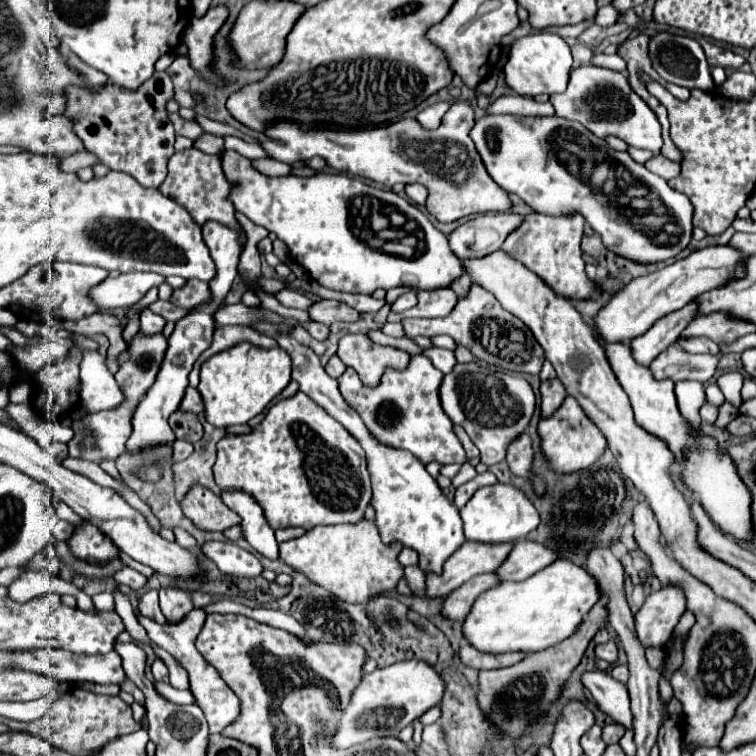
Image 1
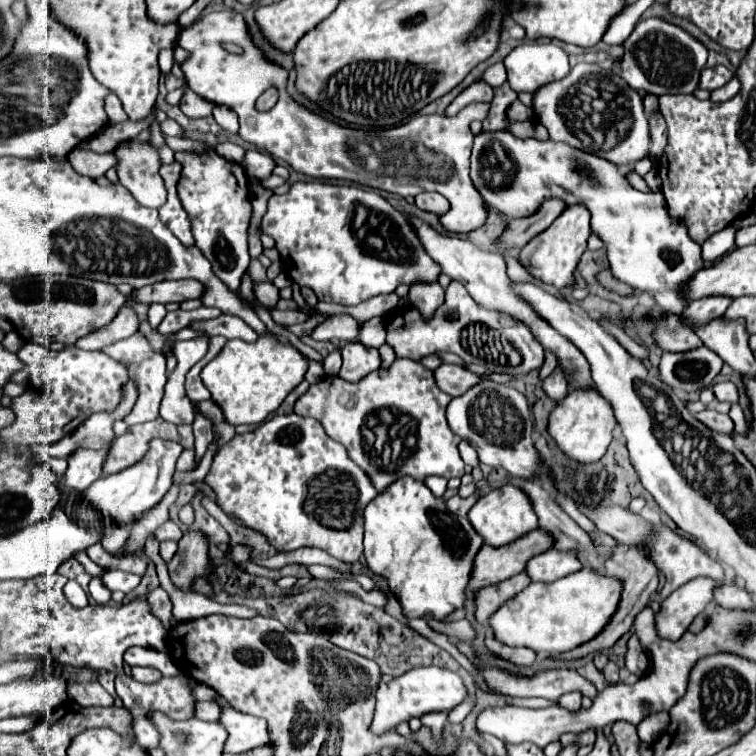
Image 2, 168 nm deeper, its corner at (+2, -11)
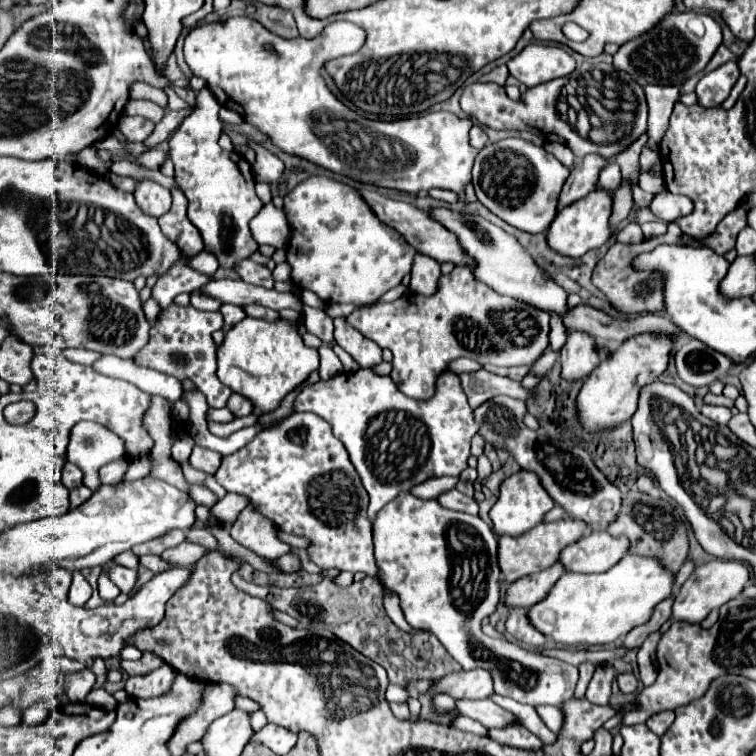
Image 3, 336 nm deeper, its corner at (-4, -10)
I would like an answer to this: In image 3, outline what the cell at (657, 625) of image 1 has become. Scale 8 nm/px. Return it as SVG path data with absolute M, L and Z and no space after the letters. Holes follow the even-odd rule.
M711 560L689 576L689 580L681 586L679 594L673 602L673 618L683 622L701 622L713 608L721 608L731 598L739 596L749 580L749 566L745 562L735 560Z

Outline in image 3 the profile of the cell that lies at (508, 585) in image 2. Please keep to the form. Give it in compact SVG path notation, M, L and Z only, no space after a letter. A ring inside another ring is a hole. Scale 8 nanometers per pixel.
M555 564L543 572L519 578L517 582L513 582L507 590L507 606L533 606L535 602L541 602L551 586L557 582L557 578L561 578L565 574L565 566L563 564Z

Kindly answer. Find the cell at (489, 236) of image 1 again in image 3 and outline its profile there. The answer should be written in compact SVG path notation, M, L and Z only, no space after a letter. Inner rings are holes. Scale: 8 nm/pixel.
M591 154L587 158L581 158L573 164L573 170L563 186L561 198L559 198L559 208L587 196L589 192L593 192L597 188L597 180L599 180L599 172L603 170L603 166L609 166L611 160L607 158L599 158L597 154Z

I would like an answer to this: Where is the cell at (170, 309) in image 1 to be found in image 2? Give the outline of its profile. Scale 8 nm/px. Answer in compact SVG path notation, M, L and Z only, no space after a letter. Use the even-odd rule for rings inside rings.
M219 315L217 319L197 321L197 323L191 323L189 329L207 333L209 337L223 335L225 339L243 339L243 341L251 341L251 343L255 343L259 337L241 317L235 317L235 315Z

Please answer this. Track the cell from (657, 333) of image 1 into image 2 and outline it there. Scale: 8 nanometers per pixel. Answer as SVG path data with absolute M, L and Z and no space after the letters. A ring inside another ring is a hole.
M707 297L707 299L693 301L685 309L685 315L681 315L679 325L689 327L689 329L703 327L705 323L711 323L713 319L723 317L723 313L729 307L729 303L731 303L729 297Z

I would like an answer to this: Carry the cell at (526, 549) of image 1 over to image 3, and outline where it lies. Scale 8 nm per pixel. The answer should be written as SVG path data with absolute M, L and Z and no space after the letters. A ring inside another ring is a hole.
M591 532L561 552L561 562L569 572L605 572L629 552L627 536L611 536L607 532Z

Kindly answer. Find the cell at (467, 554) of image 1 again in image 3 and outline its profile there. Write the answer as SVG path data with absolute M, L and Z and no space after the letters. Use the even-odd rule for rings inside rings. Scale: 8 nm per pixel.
M579 518L571 520L557 520L557 522L541 522L539 526L531 528L523 536L501 536L499 538L499 566L505 574L507 582L515 582L523 576L535 574L539 570L547 570L547 566L553 566L559 562L559 554L565 546L575 544L581 536L585 536L587 524Z

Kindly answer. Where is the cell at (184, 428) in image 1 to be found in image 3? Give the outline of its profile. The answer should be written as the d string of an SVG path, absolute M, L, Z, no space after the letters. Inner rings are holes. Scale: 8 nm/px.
M115 460L115 462L99 468L99 480L101 480L101 484L117 484L117 482L121 482L127 466L129 464L125 460Z

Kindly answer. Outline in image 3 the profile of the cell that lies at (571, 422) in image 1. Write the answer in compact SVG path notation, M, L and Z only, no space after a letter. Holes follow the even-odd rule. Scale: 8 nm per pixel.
M639 334L611 350L587 376L577 396L577 412L583 428L587 432L599 432L629 420L637 410L641 388L655 382L667 370L673 346L675 340L667 338L667 334Z

